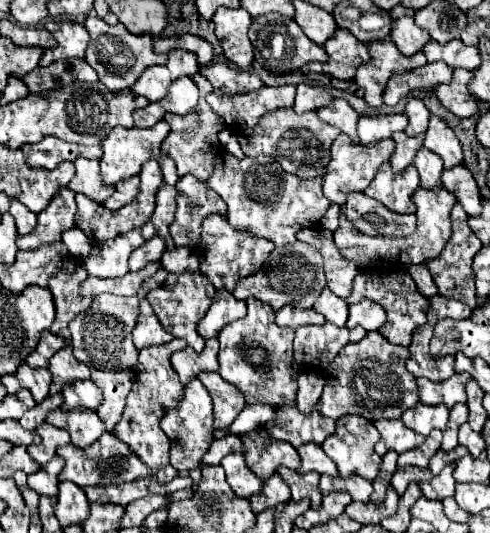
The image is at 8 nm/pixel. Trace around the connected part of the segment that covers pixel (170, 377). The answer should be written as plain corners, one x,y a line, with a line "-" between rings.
174,339
172,343
152,345
152,347
146,347
140,351
138,365
132,369
132,391
126,399
126,409
124,409
122,421
114,429
114,435
120,441
128,443
130,449
154,471
170,465
170,455
168,455
170,443
166,439
166,433
160,427
160,421
162,421
162,415
170,407
178,407
178,403
182,401
184,385
180,383
178,375
170,367
170,355
184,347
186,347
186,341

